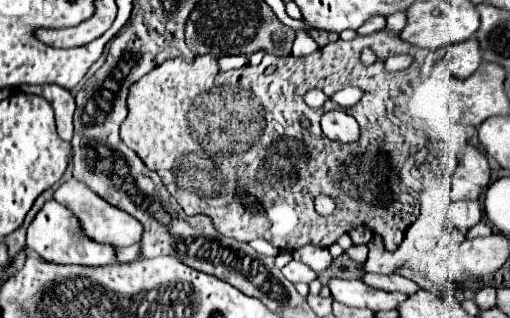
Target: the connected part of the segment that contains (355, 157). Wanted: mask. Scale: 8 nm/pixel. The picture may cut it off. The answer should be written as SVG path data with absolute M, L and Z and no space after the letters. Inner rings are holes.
M383 28L383 30L377 30L377 32L373 32L373 34L369 34L369 36L359 36L357 34L357 38L353 38L353 40L349 40L349 42L345 42L345 40L337 40L337 42L331 42L331 44L327 44L327 46L323 46L323 48L319 48L319 50L315 50L313 54L309 54L309 56L301 56L301 58L295 58L295 56L271 56L271 54L265 54L263 56L263 60L261 60L261 64L259 66L243 66L243 68L239 68L239 70L229 70L229 72L219 72L217 70L217 62L215 62L215 58L211 58L211 56L199 56L199 58L195 58L195 62L185 62L185 60L181 60L181 58L173 58L173 60L165 60L161 66L157 66L155 70L151 70L149 74L145 74L139 82L135 82L133 86L131 86L131 90L129 90L129 98L127 98L127 108L129 108L129 114L127 114L127 120L123 122L123 126L121 126L121 140L131 148L131 150L135 150L137 152L137 156L145 162L145 166L149 168L149 170L155 170L159 176L161 176L161 180L163 180L163 184L165 184L165 188L177 198L177 202L181 204L181 208L185 210L185 214L187 216L195 216L195 214L205 214L205 216L209 216L211 220L213 220L213 226L223 234L223 236L229 236L229 238L235 238L235 240L239 240L239 242L251 242L251 240L255 240L255 238L265 238L267 242L271 242L275 248L279 248L279 250L297 250L297 248L301 248L301 246L305 246L305 244L315 244L315 246L323 246L323 248L327 248L327 246L331 246L331 244L335 244L337 240L339 240L339 236L341 234L349 234L351 230L355 230L355 228L359 228L359 226L365 226L371 234L379 234L381 238L383 238L383 244L385 244L385 248L387 250L397 250L399 248L399 244L403 242L403 230L407 230L415 220L417 220L417 216L419 216L419 180L417 178L413 178L413 174L409 174L409 172L405 172L405 170L401 170L399 168L399 164L397 164L397 158L395 158L395 150L391 150L391 134L395 134L395 130L391 130L391 122L387 122L387 118L391 118L391 106L395 106L395 102L403 102L403 98L407 98L407 94L411 94L411 90L415 90L415 86L419 86L417 84L417 58L421 58L423 60L423 56L425 56L425 52L421 50L421 48L417 48L417 46L407 46L407 42L403 42L399 36L395 36L391 30L387 30L387 28ZM365 48L371 48L375 54L377 54L377 62L375 64L371 64L371 66L365 66L363 62L361 62L361 52L365 50ZM391 52L411 52L411 56L415 58L413 60L413 64L407 68L407 70L401 70L401 72L395 72L395 74L391 74L391 72L385 72L385 68L383 68L383 62L385 62L385 58L391 54ZM271 64L275 64L275 72L273 74L265 74L265 68L267 66L271 66ZM345 86L357 86L357 88L361 88L361 90L365 90L365 94L363 94L363 98L355 104L355 106L349 106L349 108L339 108L337 104L333 104L331 100L329 102L325 102L325 106L323 108L319 108L319 110L311 110L311 108L307 108L305 106L305 102L303 102L303 94L307 92L307 90L311 90L311 88L321 88L327 96L331 96L331 94L335 94L337 90L341 90L341 88L345 88ZM331 108L339 108L339 110L345 110L347 114L351 114L355 120L357 120L357 124L361 126L361 140L357 140L357 142L351 142L351 144L341 144L341 142L335 142L335 140L329 140L329 138L325 138L325 134L321 132L321 128L319 128L319 118L321 118L321 114L323 112L327 112L327 110L331 110ZM301 118L311 118L311 126L309 128L303 128L301 126ZM321 194L325 194L325 196L329 196L329 198L333 198L333 202L335 202L335 212L329 216L329 220L327 218L323 218L323 216L317 216L317 212L315 212L315 198L317 196L321 196Z

